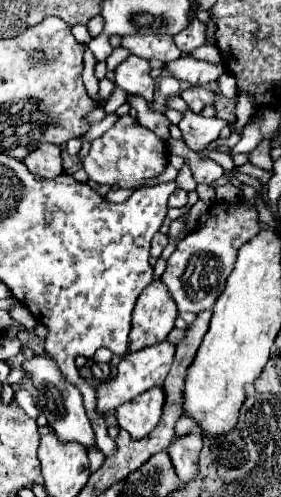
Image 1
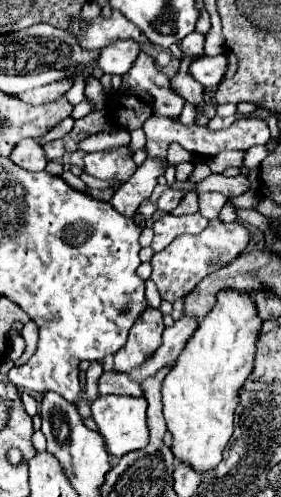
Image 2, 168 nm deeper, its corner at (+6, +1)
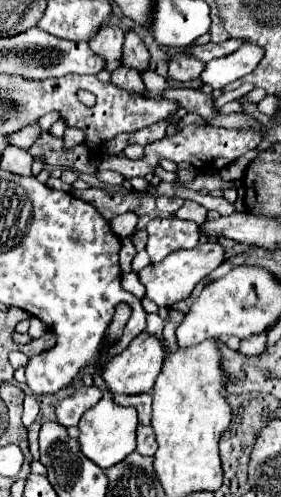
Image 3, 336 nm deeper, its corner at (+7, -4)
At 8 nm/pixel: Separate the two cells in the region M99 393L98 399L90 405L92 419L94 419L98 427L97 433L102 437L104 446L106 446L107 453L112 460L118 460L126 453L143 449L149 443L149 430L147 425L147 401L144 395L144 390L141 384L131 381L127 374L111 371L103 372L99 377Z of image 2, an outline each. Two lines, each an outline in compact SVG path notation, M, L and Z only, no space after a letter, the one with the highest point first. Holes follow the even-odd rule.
M111 371L103 372L99 377L99 393L101 395L126 395L143 397L144 390L141 384L131 381L127 374Z
M101 395L90 405L90 409L91 417L98 427L97 433L102 437L112 460L118 460L131 451L143 449L149 443L147 401L144 396Z

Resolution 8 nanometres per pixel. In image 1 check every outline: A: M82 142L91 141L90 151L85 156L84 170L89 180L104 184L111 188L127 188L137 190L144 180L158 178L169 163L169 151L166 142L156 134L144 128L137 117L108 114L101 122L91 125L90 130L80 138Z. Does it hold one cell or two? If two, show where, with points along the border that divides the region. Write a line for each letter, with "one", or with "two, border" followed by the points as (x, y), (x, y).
A: two, border (119, 118), (107, 130), (91, 141)

